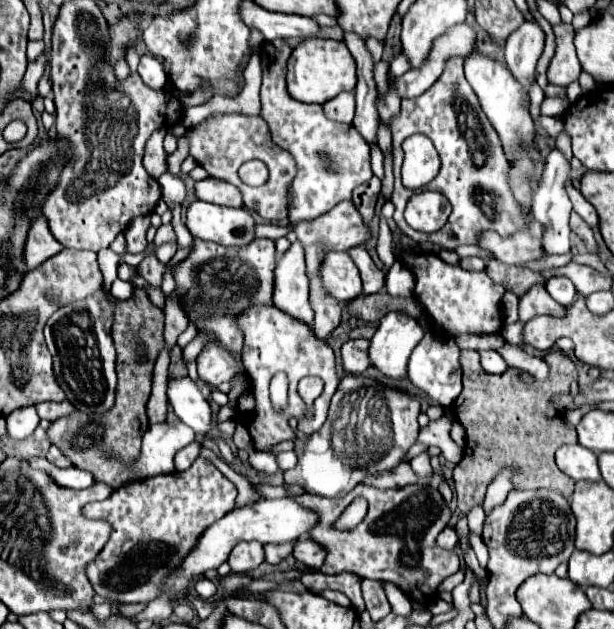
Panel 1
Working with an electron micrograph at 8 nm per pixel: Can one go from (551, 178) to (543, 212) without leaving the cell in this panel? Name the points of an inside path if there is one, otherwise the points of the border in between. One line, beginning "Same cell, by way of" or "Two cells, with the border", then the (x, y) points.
Same cell, by way of (546, 195)

